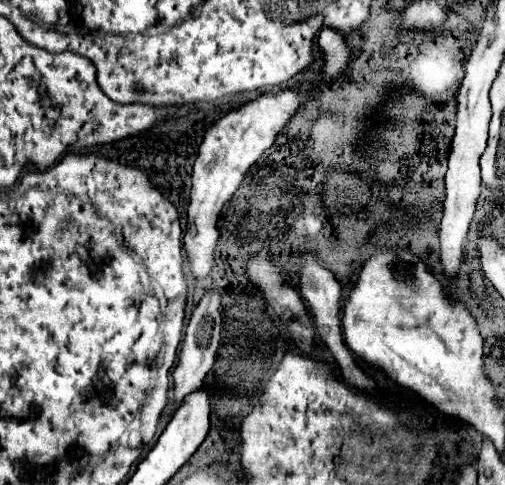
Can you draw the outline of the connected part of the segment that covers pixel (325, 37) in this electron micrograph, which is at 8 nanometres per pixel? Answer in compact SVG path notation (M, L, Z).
M322 29L320 39L320 53L322 53L322 61L324 61L324 81L328 79L336 79L338 75L342 75L342 71L346 69L348 61L350 61L350 47L344 41L344 35L334 31L334 29Z

